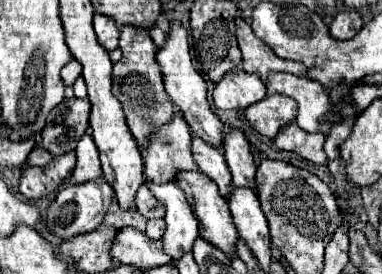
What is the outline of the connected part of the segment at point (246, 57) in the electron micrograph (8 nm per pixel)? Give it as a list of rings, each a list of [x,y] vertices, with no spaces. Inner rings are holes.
[[[237,17],[237,41],[243,53],[243,69],[247,73],[259,75],[263,83],[267,83],[267,77],[273,71],[287,71],[299,77],[307,77],[303,63],[295,63],[273,55],[273,51],[269,51],[269,47],[265,47],[265,43],[261,43],[261,39],[255,37],[251,25],[241,17]]]

